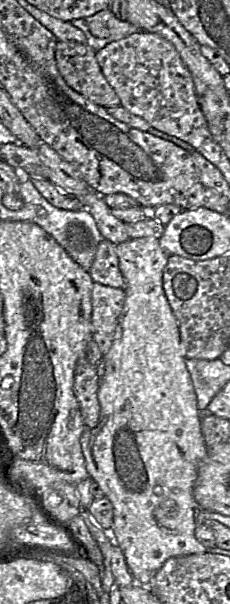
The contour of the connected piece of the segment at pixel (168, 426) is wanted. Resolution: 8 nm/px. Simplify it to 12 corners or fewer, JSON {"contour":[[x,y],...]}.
{"contour":[[154,237],[80,438],[134,581],[208,551],[208,448]]}

